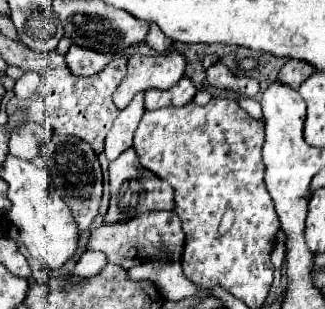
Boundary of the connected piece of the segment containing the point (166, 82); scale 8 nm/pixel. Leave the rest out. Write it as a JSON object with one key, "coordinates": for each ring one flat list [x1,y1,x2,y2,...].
{"coordinates":[[174,47,168,53,162,53,162,55,132,55,128,59,128,73,126,73,124,81,118,85,118,89,114,91,114,103,120,109,124,109,138,91,146,91,146,89,152,89,152,87,168,89,184,75,184,69,186,69,186,57]]}

